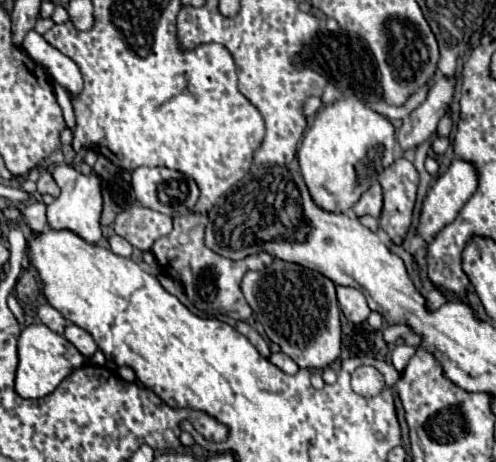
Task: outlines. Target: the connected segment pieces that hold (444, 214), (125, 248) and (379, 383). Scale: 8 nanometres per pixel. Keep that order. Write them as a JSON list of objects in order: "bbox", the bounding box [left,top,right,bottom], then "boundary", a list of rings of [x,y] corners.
[{"bbox":[417,158,479,242],"boundary":[[[455,158],[451,162],[451,166],[447,168],[445,174],[441,174],[435,184],[431,186],[431,190],[427,192],[427,198],[423,202],[423,210],[421,210],[421,222],[419,222],[419,228],[417,228],[417,234],[423,236],[427,242],[431,242],[431,238],[443,228],[447,226],[449,222],[455,220],[455,216],[459,214],[459,210],[467,204],[467,200],[475,194],[479,186],[479,174],[477,174],[477,168],[467,162],[467,160],[461,160],[461,158]]]},{"bbox":[109,234,133,258],"boundary":[[[113,234],[113,236],[109,238],[109,244],[111,244],[111,250],[113,250],[115,254],[119,254],[119,256],[129,258],[131,252],[133,252],[133,246],[131,246],[125,238],[121,238],[121,236],[117,236],[117,234]]]},{"bbox":[351,366,385,397],"boundary":[[[361,366],[353,372],[351,386],[357,394],[363,397],[373,397],[385,387],[383,376],[372,366]]]}]

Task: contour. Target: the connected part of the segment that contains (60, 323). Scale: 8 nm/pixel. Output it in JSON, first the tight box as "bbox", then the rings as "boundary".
{"bbox":[39,304,67,334],"boundary":[[[49,304],[39,306],[39,318],[41,318],[41,322],[43,322],[47,328],[51,328],[51,330],[57,332],[57,334],[63,334],[63,330],[65,330],[65,326],[67,326],[67,320],[65,320],[53,306],[49,306]]]}

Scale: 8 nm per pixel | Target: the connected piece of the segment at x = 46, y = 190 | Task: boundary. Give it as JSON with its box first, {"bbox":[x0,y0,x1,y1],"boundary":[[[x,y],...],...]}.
{"bbox":[37,172,61,198],"boundary":[[[49,172],[41,174],[41,178],[39,178],[39,182],[37,182],[37,190],[39,190],[41,194],[49,194],[49,196],[53,196],[53,198],[59,198],[59,194],[61,194],[59,186],[55,184],[55,180],[51,178]]]}

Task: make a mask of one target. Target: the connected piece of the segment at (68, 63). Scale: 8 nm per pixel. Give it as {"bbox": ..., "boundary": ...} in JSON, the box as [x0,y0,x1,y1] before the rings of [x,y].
{"bbox":[21,30,83,94],"boundary":[[[35,30],[27,32],[21,48],[29,54],[29,58],[33,58],[33,62],[37,62],[41,68],[45,68],[45,72],[49,74],[51,80],[59,82],[67,92],[71,92],[71,94],[81,92],[83,80],[81,80],[81,72],[79,72],[77,64],[71,58],[67,58],[65,54],[61,54],[57,48],[47,44],[41,34],[37,34]]]}

